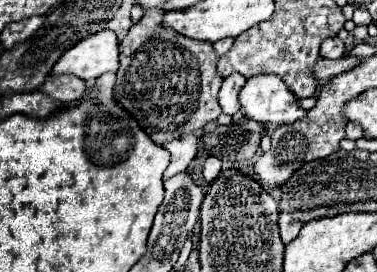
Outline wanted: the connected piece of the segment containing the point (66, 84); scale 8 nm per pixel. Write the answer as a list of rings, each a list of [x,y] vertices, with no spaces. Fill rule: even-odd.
[[[48,75],[42,87],[44,93],[52,95],[56,101],[78,101],[86,91],[86,81],[74,77],[74,75]]]

